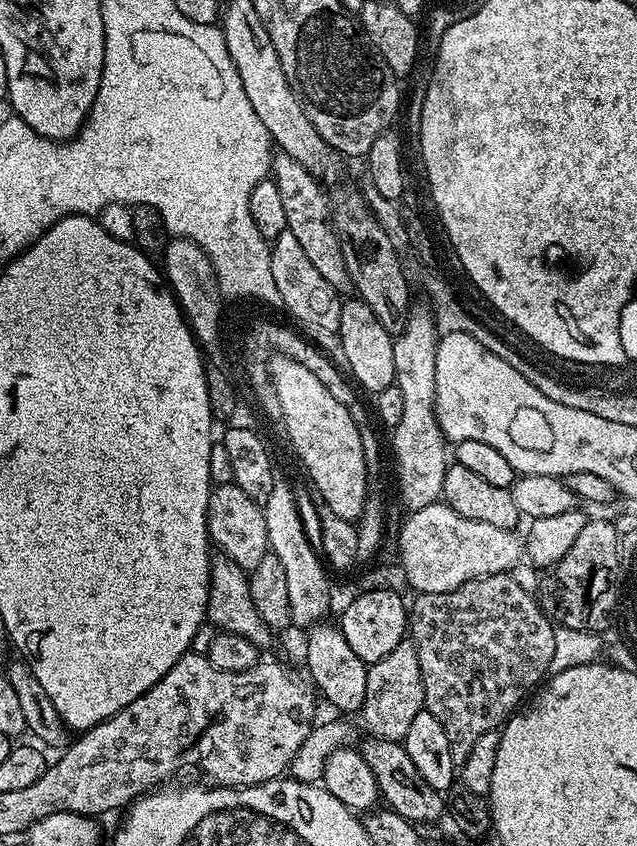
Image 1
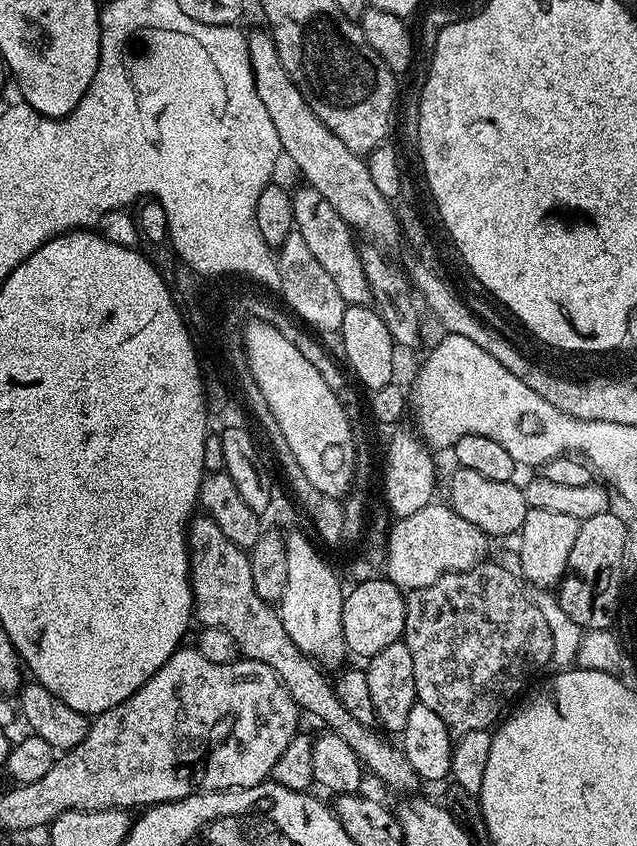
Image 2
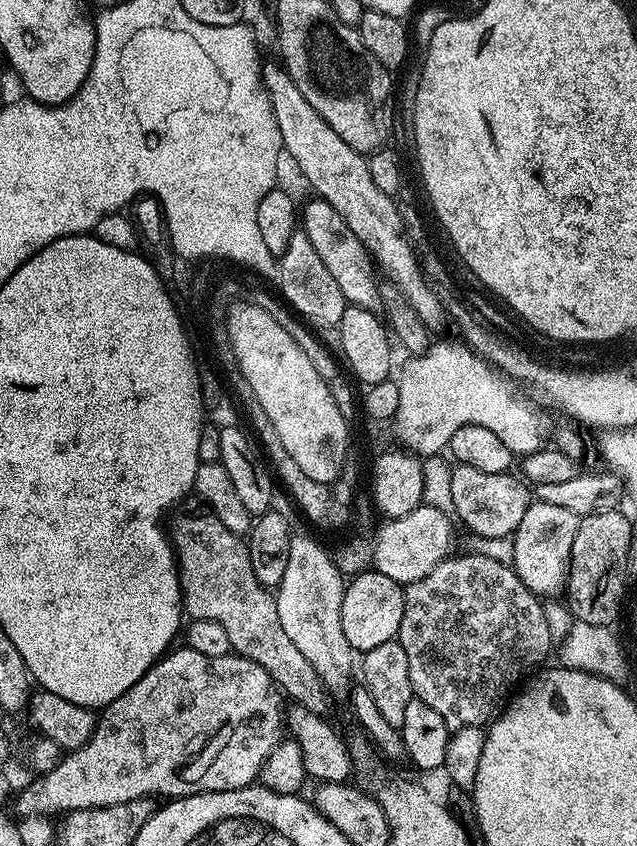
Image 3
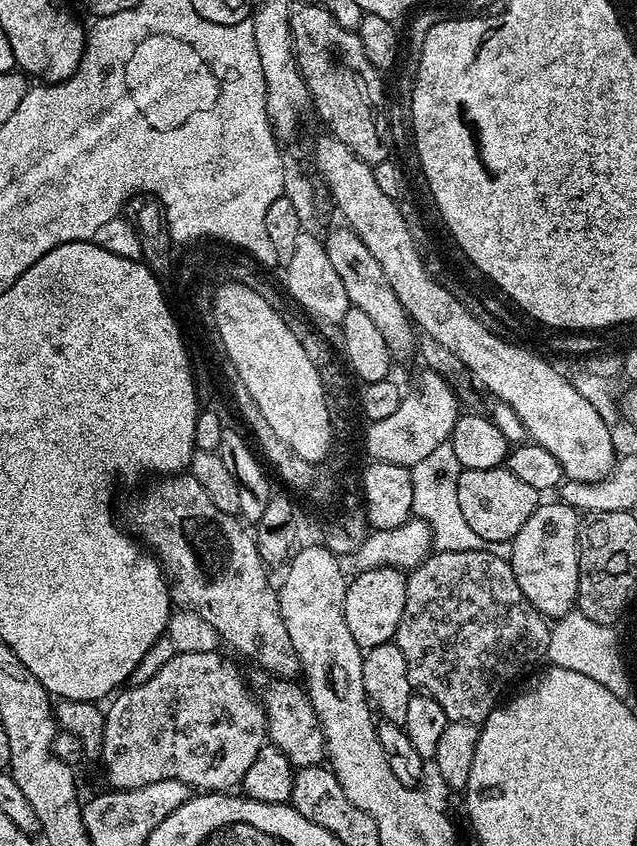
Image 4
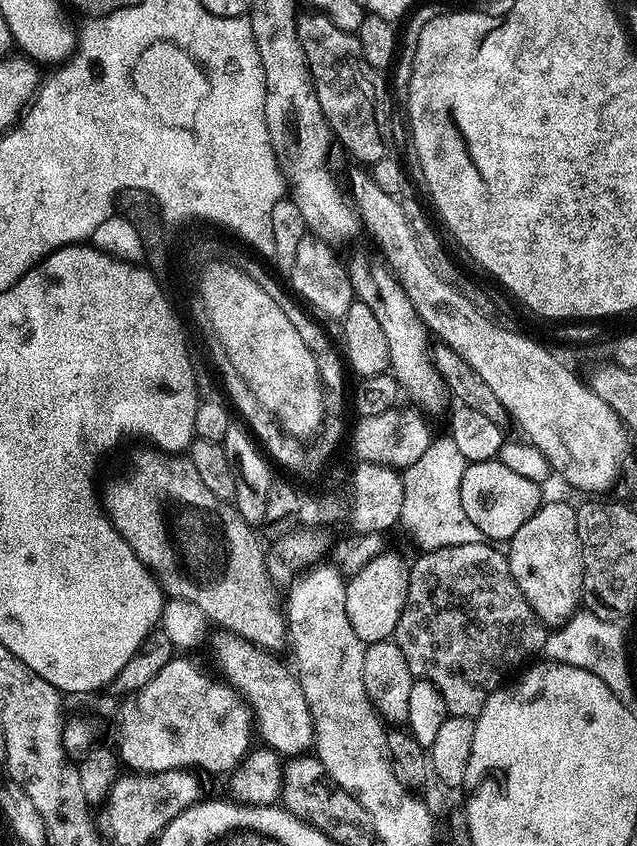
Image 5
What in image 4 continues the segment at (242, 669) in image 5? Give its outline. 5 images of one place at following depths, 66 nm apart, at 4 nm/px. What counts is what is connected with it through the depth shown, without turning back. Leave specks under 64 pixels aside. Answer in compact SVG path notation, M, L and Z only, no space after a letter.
M272 678L269 681L264 693L261 691L258 696L264 706L264 714L268 717L268 740L285 752L293 765L299 768L320 764L326 756L326 745L307 691L299 683L296 685L297 681L292 678Z

